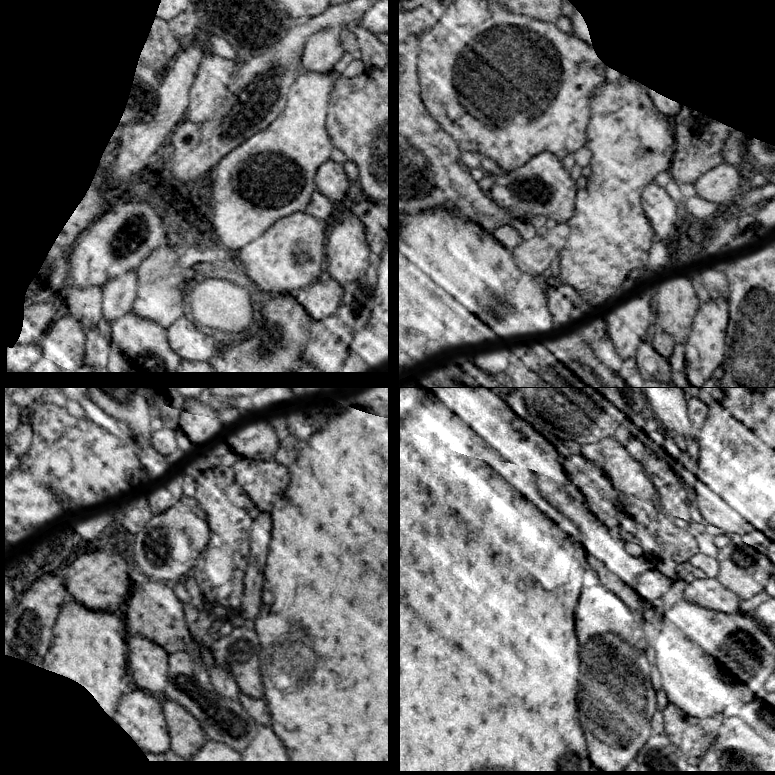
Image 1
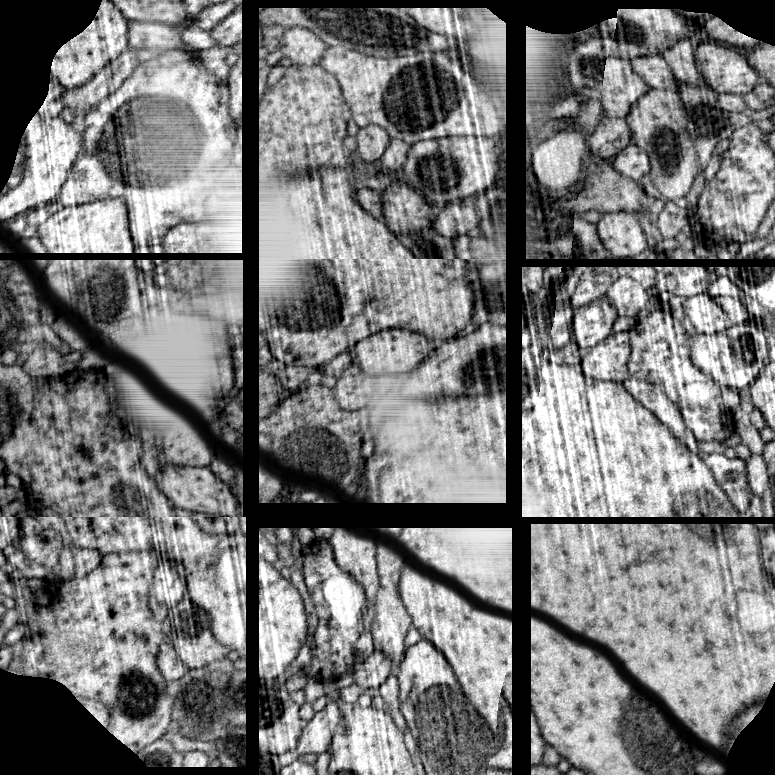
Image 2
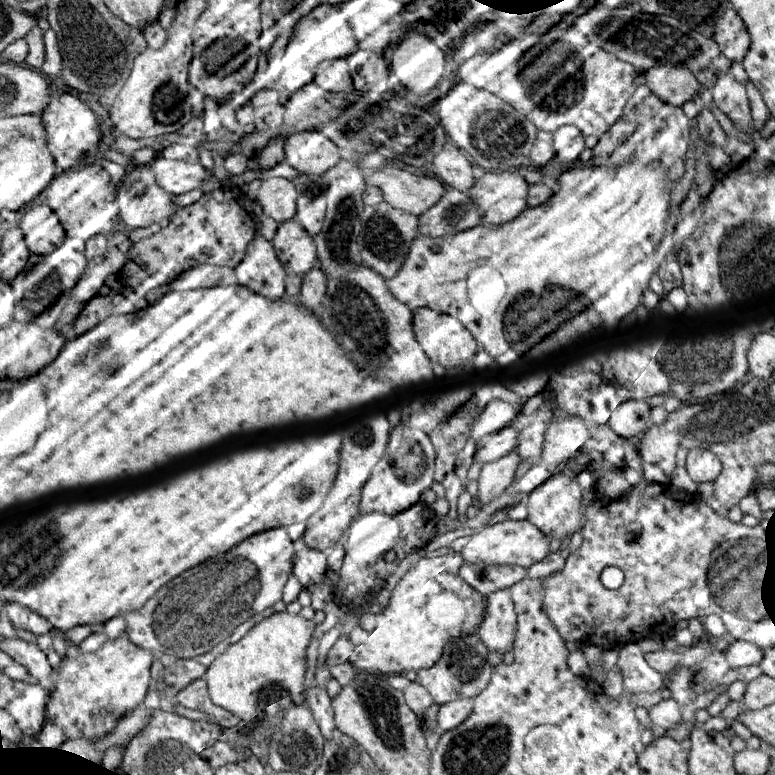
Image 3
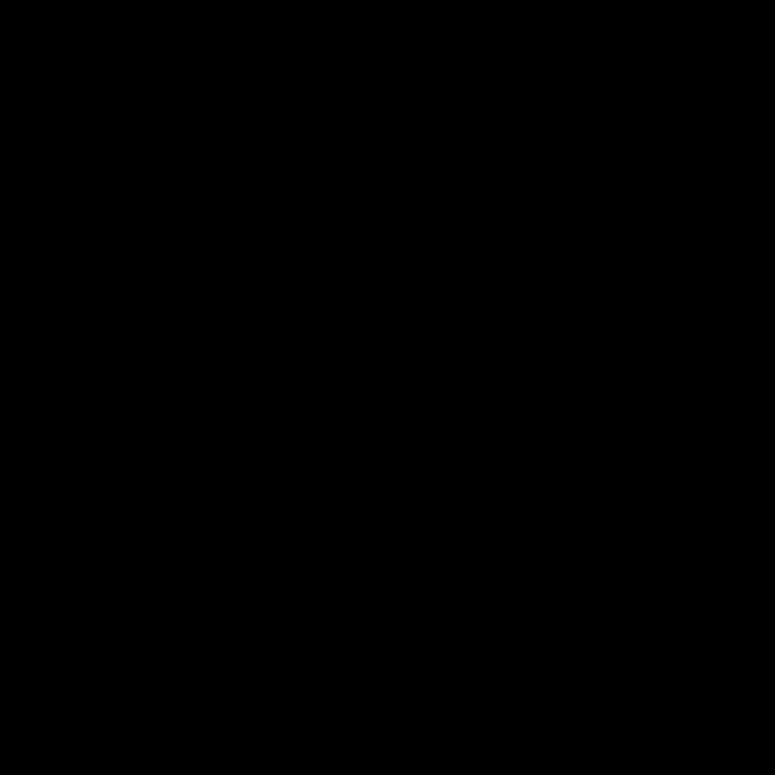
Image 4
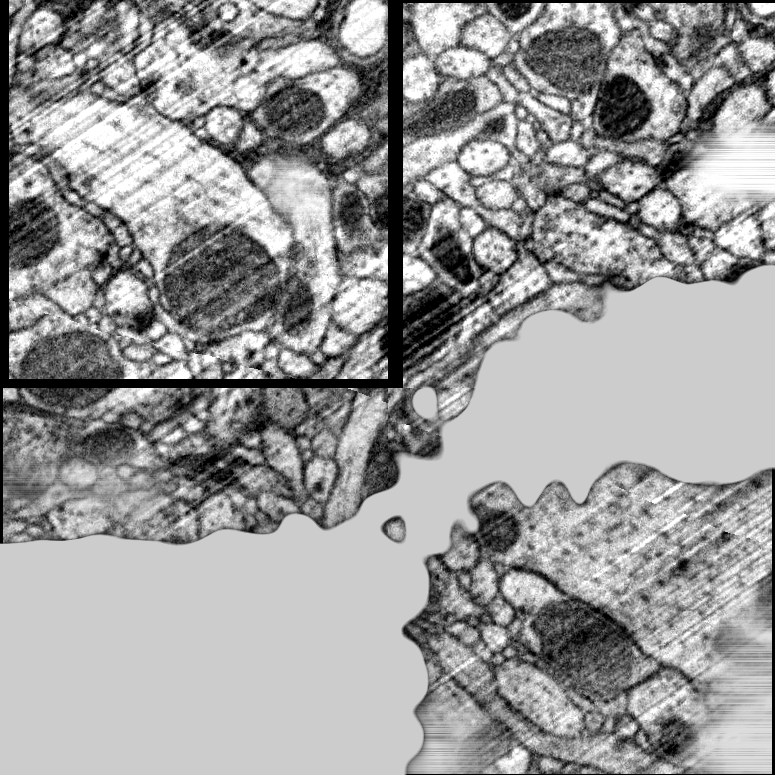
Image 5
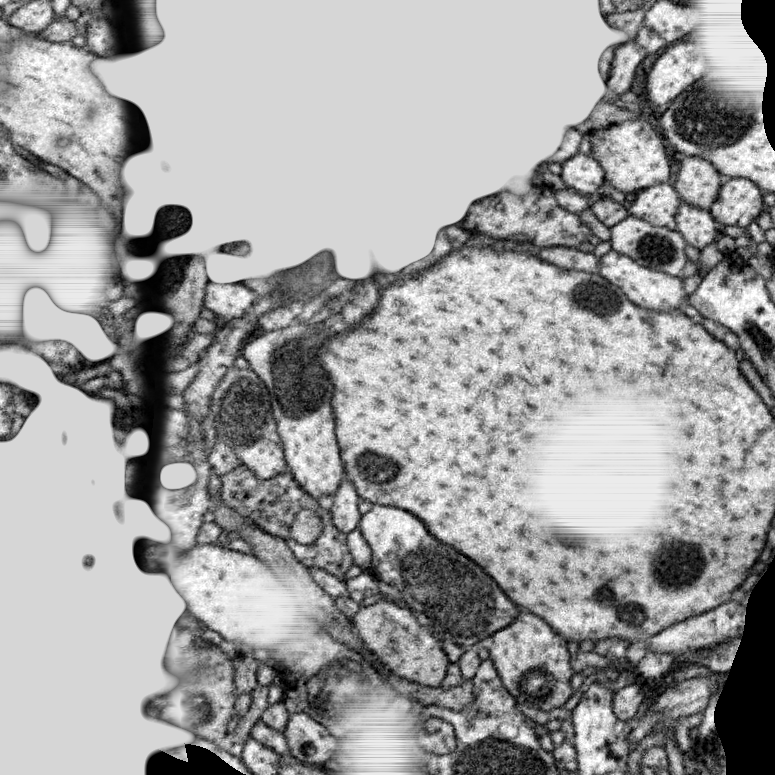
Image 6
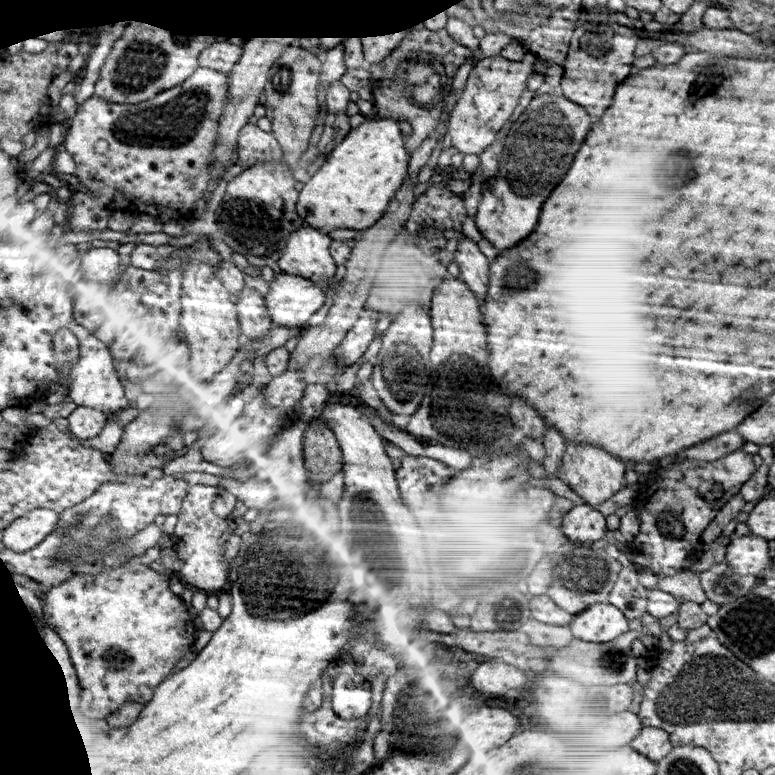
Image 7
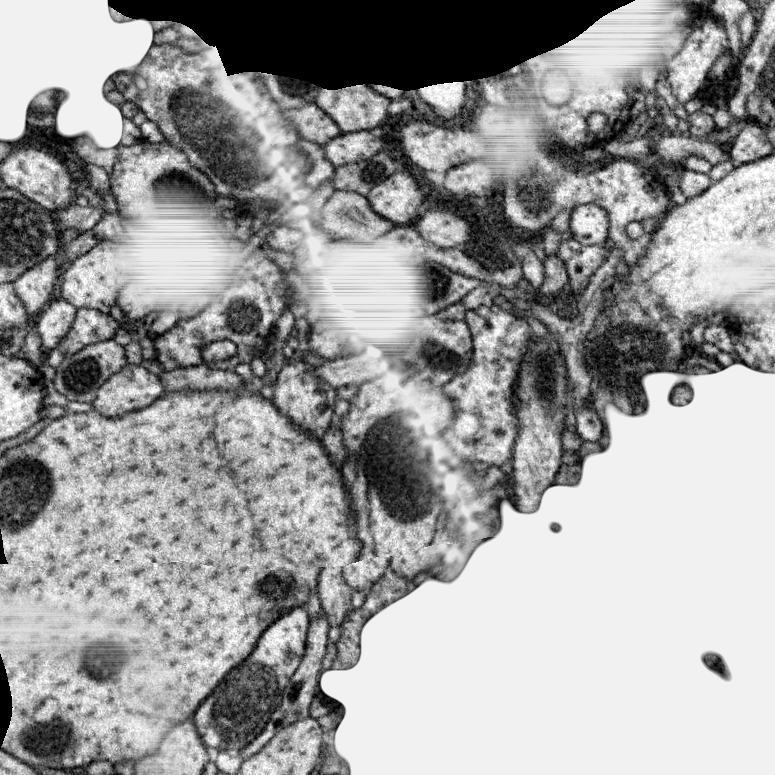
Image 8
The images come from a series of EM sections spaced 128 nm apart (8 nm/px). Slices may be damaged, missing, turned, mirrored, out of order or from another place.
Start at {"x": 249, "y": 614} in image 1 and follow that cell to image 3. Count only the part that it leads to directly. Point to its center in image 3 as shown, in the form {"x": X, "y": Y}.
{"x": 205, "y": 276}

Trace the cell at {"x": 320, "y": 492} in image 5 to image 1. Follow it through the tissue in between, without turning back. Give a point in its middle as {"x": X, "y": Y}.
{"x": 627, "y": 323}

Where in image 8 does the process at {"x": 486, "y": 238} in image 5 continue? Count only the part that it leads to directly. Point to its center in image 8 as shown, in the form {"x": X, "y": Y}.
{"x": 325, "y": 339}

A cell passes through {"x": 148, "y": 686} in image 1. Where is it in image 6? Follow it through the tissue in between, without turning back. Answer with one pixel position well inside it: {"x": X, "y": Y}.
{"x": 659, "y": 205}

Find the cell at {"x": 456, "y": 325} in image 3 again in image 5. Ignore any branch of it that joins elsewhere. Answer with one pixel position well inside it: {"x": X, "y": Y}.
{"x": 359, "y": 305}

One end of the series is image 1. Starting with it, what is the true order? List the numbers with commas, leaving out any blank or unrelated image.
1, 2, 3, 5, 6, 7, 8

